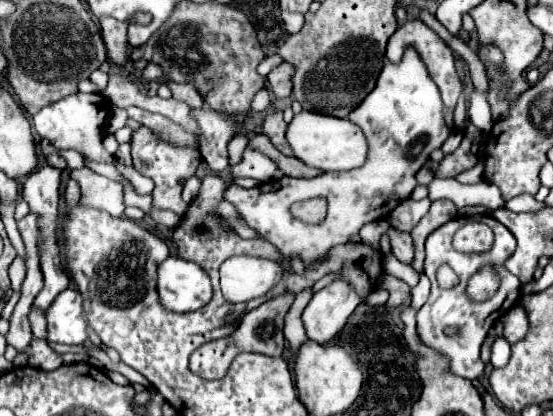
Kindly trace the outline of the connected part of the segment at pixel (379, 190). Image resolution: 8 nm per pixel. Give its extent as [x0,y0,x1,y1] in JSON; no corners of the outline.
[221,48,453,302]

